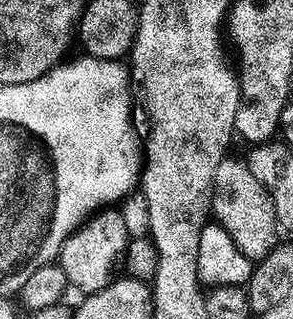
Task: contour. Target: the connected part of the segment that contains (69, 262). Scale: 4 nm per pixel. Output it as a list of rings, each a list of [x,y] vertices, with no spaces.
[[[104,208],[90,220],[83,223],[75,233],[67,238],[57,262],[62,266],[68,283],[84,295],[96,294],[113,280],[115,265],[129,249],[129,235],[122,213],[115,208]]]

